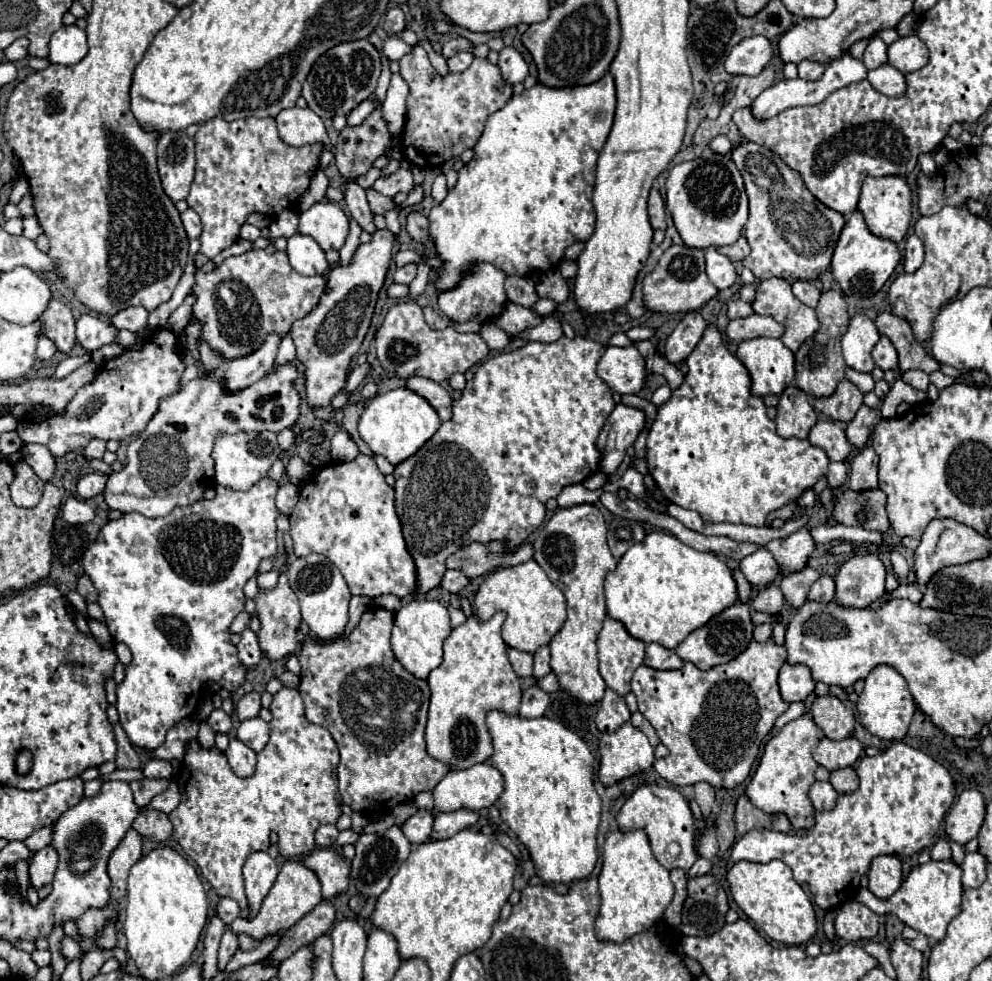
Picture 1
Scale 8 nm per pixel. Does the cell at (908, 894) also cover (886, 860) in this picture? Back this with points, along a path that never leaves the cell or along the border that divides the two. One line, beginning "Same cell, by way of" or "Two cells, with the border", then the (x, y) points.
Two cells, with the border (868, 888), (875, 897), (878, 897), (880, 900), (887, 900), (899, 890), (905, 877)

